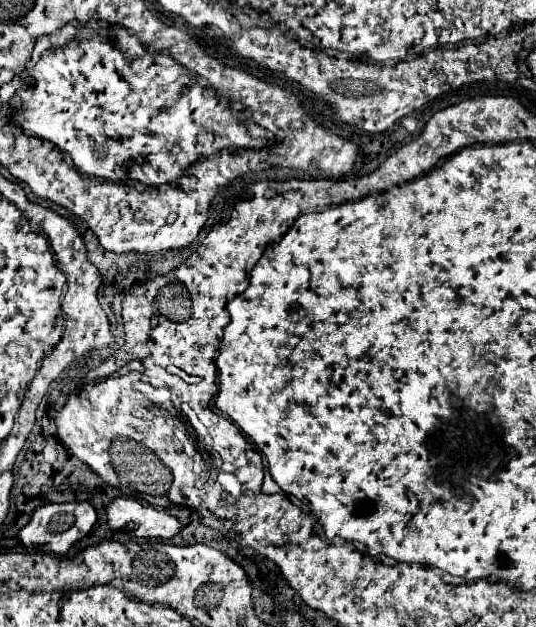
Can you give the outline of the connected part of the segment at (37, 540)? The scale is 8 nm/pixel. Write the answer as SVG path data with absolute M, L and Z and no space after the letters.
M65 502L65 504L43 504L39 508L35 508L31 520L27 522L27 526L23 526L17 534L17 538L21 540L21 544L25 548L33 548L35 552L39 552L41 548L47 548L47 552L53 554L65 554L77 540L81 540L97 522L97 514L95 508L89 502Z

